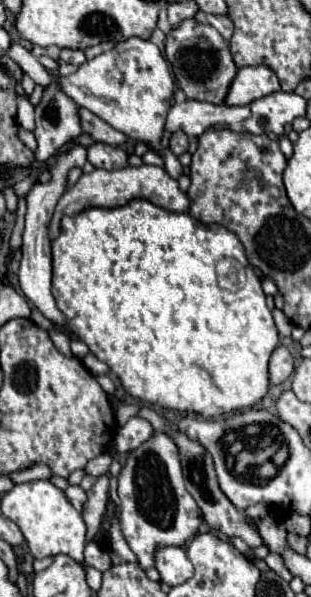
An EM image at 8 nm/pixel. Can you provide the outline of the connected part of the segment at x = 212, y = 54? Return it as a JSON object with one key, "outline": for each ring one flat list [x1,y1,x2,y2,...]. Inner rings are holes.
{"outline":[[186,18,180,26,172,28,166,36,166,58,174,68,178,86,186,92,190,100,206,100,212,104,222,104,230,82,234,80,236,66,230,54,228,42,220,36,216,28,210,24,200,24,194,18]]}

